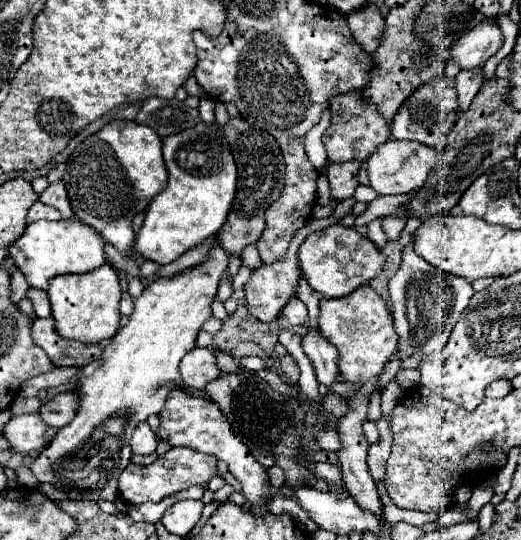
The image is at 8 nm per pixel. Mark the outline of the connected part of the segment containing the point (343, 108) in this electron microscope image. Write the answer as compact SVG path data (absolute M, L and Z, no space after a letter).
M362 90L330 98L330 110L332 110L332 126L322 136L324 148L328 152L328 162L350 162L350 160L362 162L390 138L390 124L382 118L376 104L364 102Z

